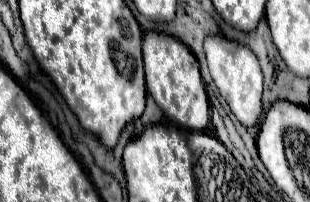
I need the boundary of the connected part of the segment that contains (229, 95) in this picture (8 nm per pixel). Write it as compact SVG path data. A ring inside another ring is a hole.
M220 34L208 36L204 40L204 52L206 52L208 68L210 68L210 74L212 74L212 80L218 88L218 92L222 94L226 104L230 106L232 114L250 130L258 122L258 116L262 114L264 76L262 76L262 68L258 64L256 54L248 46L238 44L234 40L228 40Z

